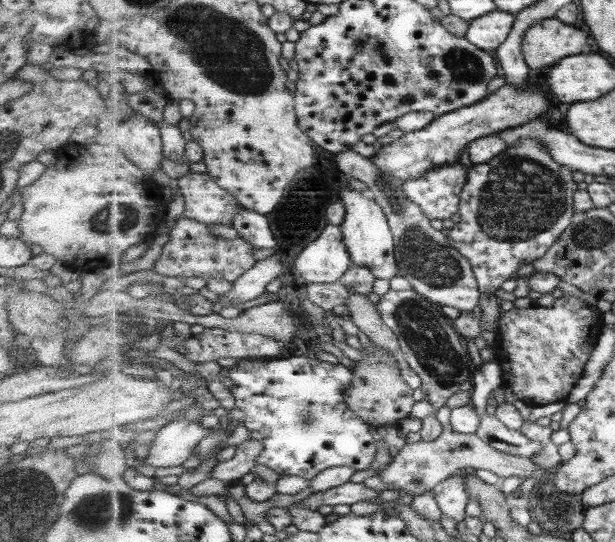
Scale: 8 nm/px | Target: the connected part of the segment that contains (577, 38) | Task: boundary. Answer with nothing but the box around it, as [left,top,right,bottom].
[524,17,589,68]

